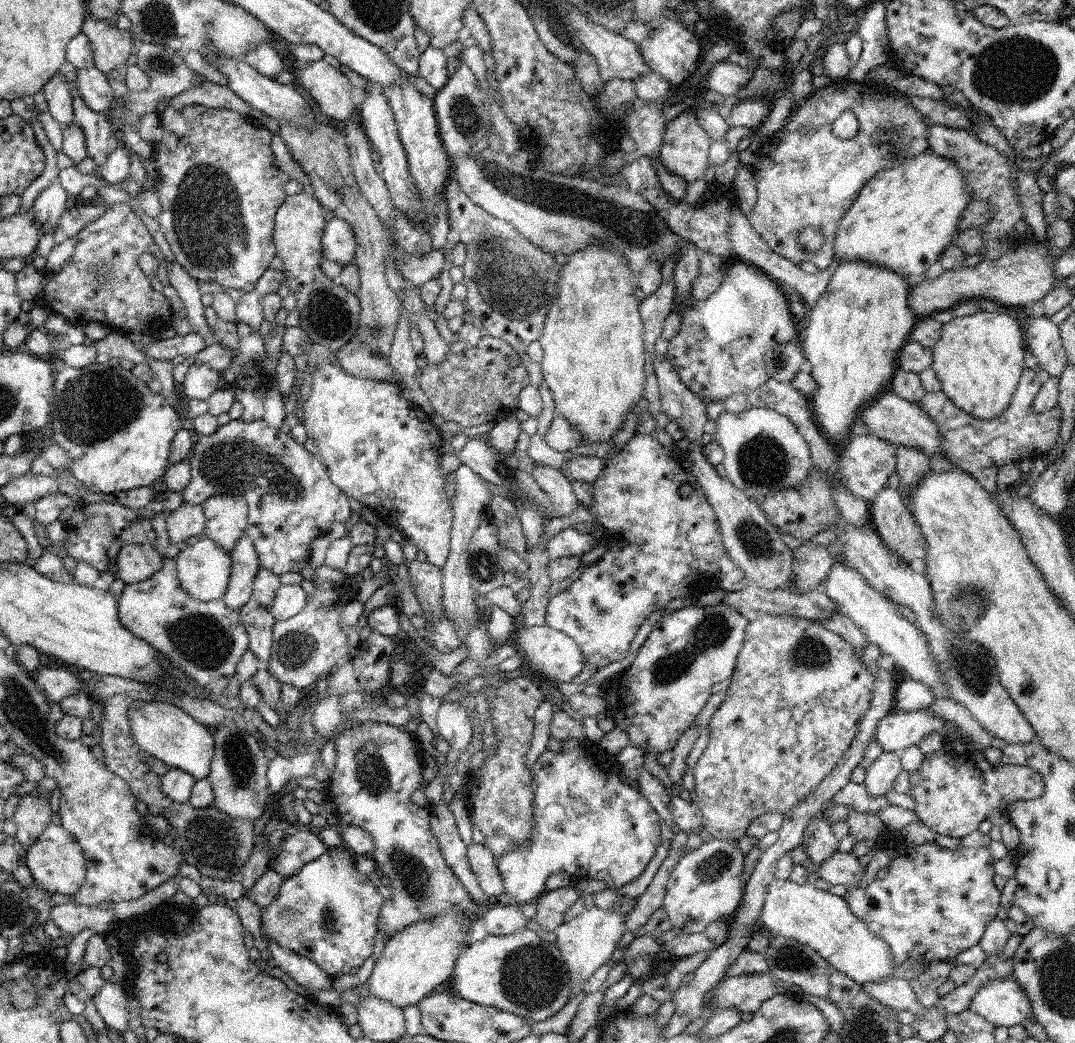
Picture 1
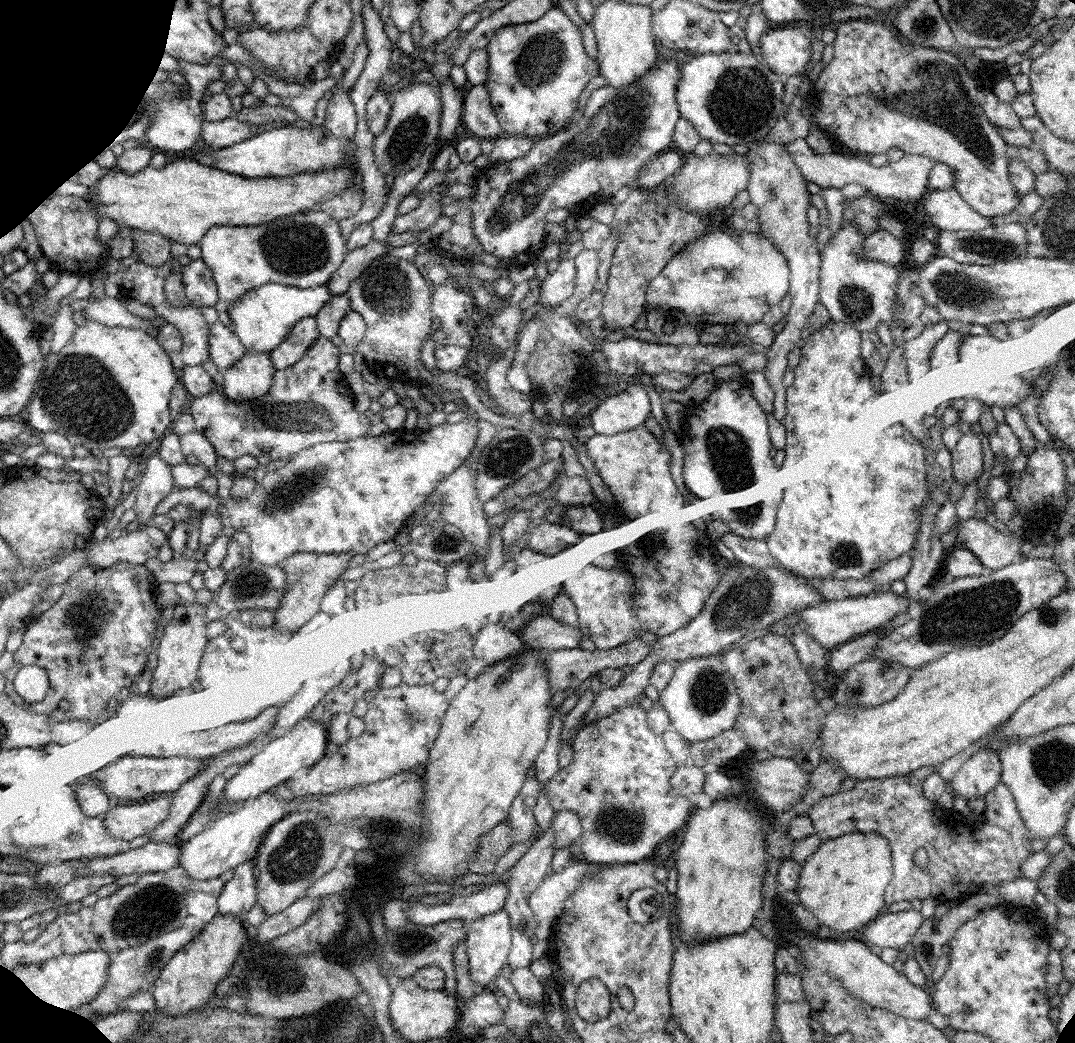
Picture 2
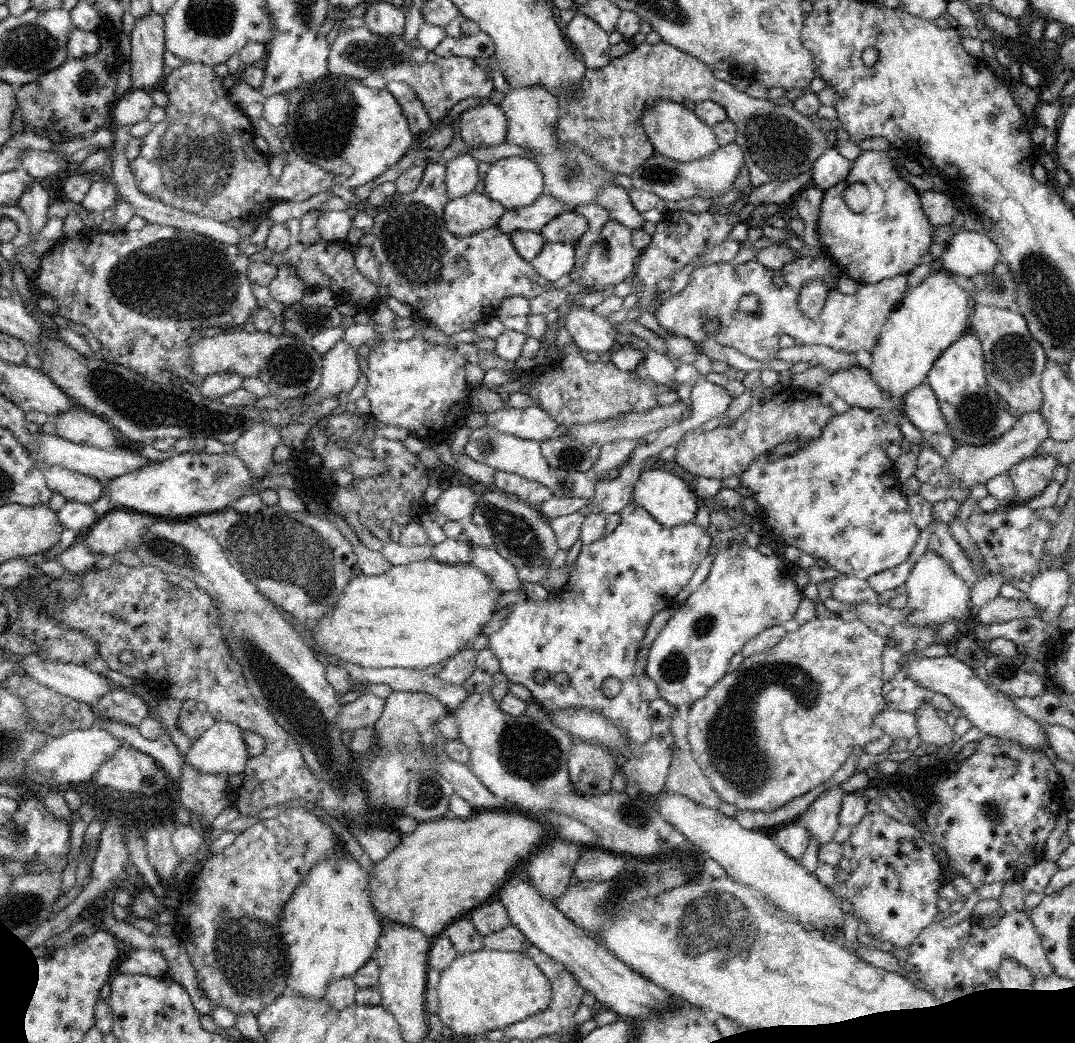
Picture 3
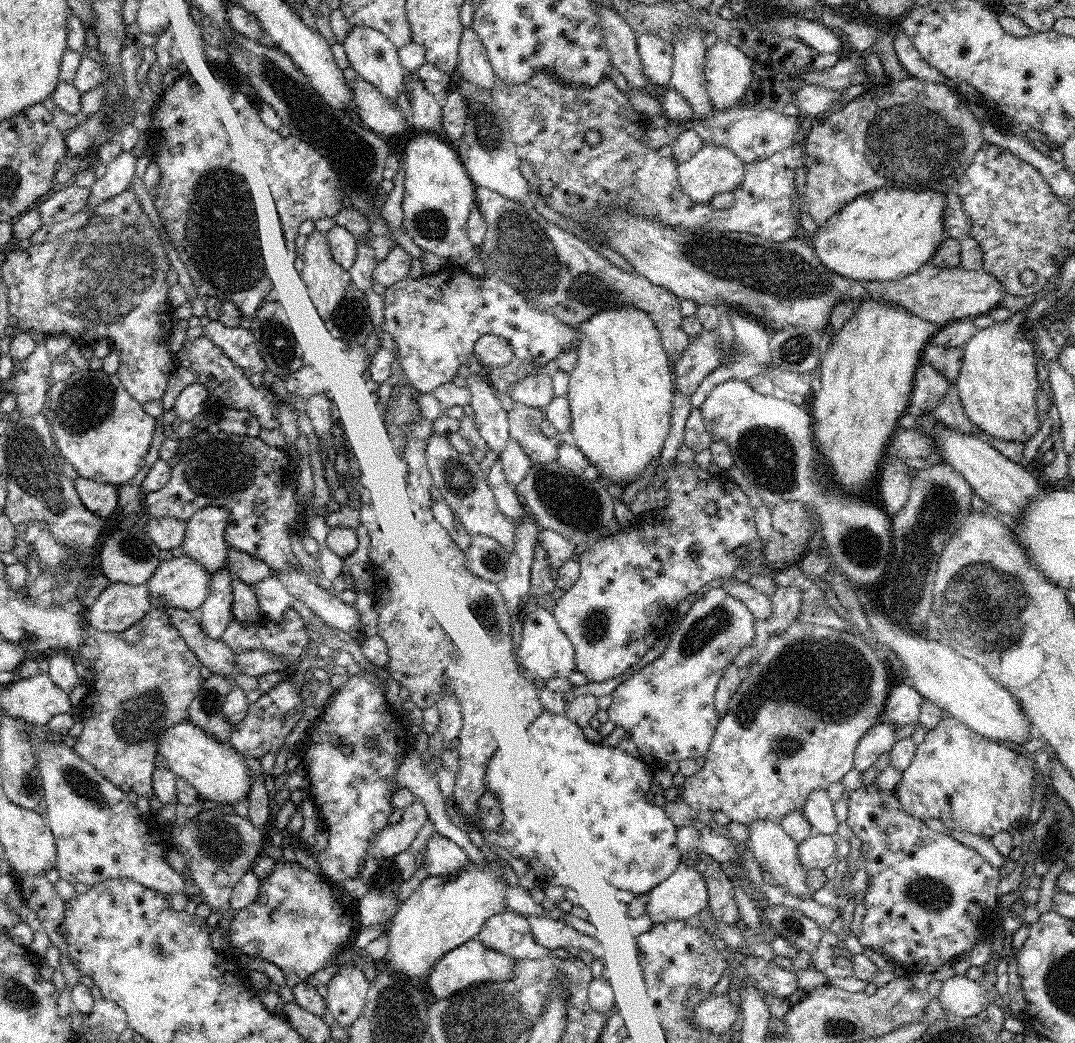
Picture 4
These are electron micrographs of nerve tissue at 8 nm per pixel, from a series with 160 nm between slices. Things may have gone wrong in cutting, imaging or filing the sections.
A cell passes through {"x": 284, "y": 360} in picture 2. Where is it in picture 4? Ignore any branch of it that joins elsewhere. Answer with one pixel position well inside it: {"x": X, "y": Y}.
{"x": 218, "y": 613}

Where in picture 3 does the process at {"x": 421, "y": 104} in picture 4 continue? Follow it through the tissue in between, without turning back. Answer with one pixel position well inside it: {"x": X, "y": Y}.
{"x": 75, "y": 487}

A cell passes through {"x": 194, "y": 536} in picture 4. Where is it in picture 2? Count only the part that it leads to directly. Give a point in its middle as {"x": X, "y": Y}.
{"x": 249, "y": 380}

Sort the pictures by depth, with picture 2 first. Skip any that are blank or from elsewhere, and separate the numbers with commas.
2, 1, 3, 4

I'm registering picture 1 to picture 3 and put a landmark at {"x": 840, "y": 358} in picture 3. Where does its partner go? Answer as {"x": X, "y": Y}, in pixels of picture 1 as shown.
{"x": 446, "y": 854}

